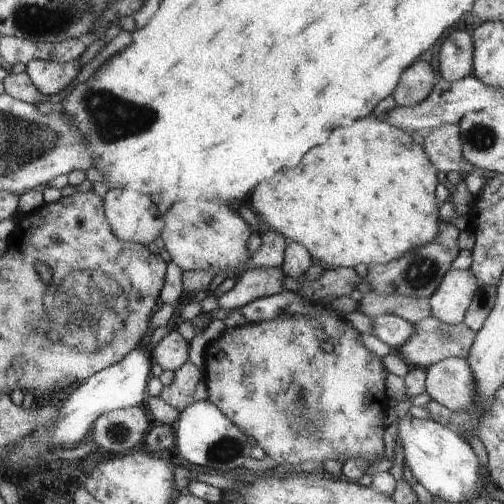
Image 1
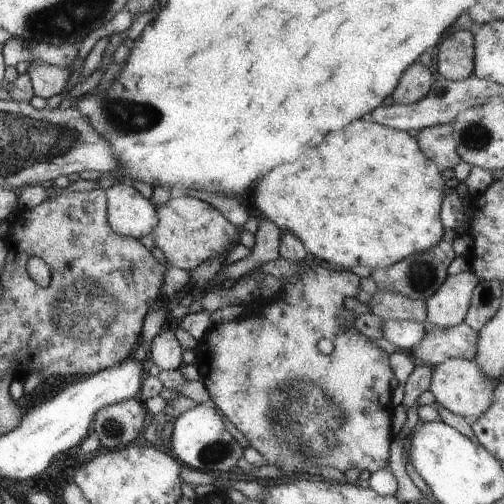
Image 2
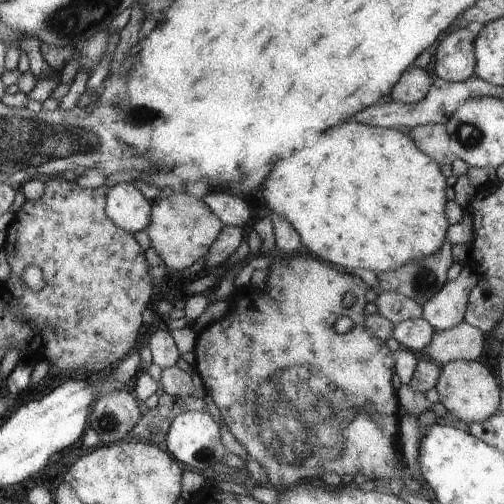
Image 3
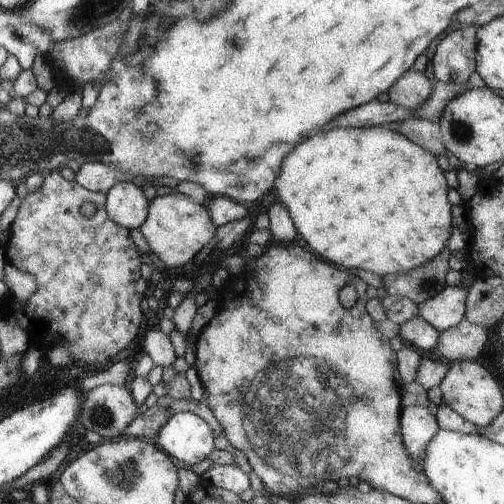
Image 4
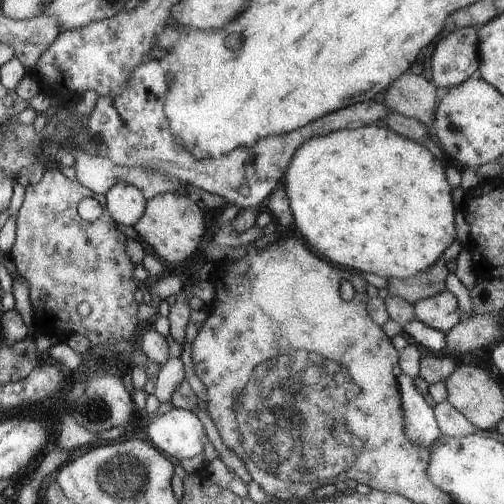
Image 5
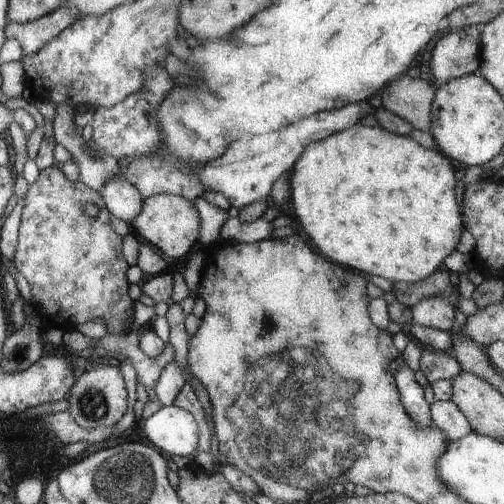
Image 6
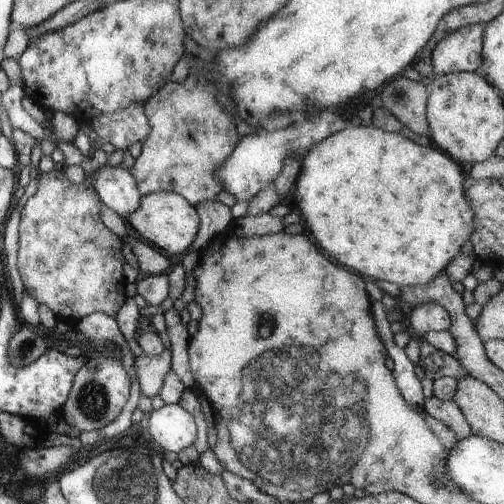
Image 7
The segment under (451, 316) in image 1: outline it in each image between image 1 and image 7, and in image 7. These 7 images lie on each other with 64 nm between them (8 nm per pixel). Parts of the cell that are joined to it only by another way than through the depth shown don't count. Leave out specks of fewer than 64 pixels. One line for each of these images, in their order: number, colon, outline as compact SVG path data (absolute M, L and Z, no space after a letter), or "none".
2: M469 268L457 276L447 274L445 282L437 286L437 290L425 300L425 324L439 328L453 328L463 324L477 282L479 278Z
3: M463 266L459 276L433 294L429 300L421 302L421 318L437 330L451 330L463 322L467 310L467 296L471 288L479 282L477 274L469 266Z
4: M475 276L463 280L465 288L457 286L445 286L441 292L435 292L429 298L423 298L417 302L417 316L423 318L429 326L433 326L439 332L445 332L457 322L465 318L465 296L467 288L475 282Z
5: M437 292L431 298L423 298L419 302L413 304L415 310L415 320L423 322L429 328L441 330L443 334L447 334L449 330L453 330L453 326L457 326L457 322L461 322L465 318L465 314L461 312L455 294L451 292Z
6: M441 298L419 300L419 304L411 308L411 324L429 330L449 332L453 324L453 308Z
7: M419 304L409 314L409 324L415 334L425 336L427 332L443 332L449 330L449 314L439 304Z

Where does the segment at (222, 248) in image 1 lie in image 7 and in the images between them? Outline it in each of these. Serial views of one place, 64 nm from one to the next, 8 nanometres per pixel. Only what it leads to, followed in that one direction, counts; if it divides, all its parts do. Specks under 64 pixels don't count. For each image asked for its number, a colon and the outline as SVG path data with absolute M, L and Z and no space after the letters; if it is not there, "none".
2: M177 196L169 198L165 204L157 206L157 226L153 228L153 244L163 252L167 266L169 268L179 268L179 270L195 270L199 264L217 258L221 252L225 252L235 240L235 246L239 244L239 230L225 220L211 204L187 198L187 196Z
3: M169 194L167 198L157 198L151 202L151 222L143 230L157 256L163 260L167 270L183 270L199 256L207 254L211 244L217 240L223 224L215 218L215 214L203 204L203 200L195 200L189 194Z
4: M163 194L149 202L149 216L139 226L141 236L145 238L151 252L167 266L177 268L185 264L197 250L201 250L209 238L213 236L215 224L211 222L211 216L207 214L207 208L193 202L191 196L185 194Z
5: M159 194L147 200L145 214L137 220L133 230L139 234L141 240L145 240L151 246L151 252L155 256L159 256L161 260L165 260L165 264L169 264L169 262L181 262L197 248L201 236L205 234L205 224L207 222L201 208L195 206L195 202L189 200L189 196Z
6: M155 194L143 200L143 206L139 214L135 214L129 220L129 228L149 242L153 248L161 250L163 256L167 258L179 258L181 254L189 252L191 246L197 240L197 228L199 228L199 218L193 208L193 204L181 196L171 196L171 194Z
7: M175 192L143 194L141 206L137 206L133 214L127 214L125 220L143 240L147 240L165 254L183 254L193 242L193 236L197 236L197 210L193 204L189 204L183 196Z

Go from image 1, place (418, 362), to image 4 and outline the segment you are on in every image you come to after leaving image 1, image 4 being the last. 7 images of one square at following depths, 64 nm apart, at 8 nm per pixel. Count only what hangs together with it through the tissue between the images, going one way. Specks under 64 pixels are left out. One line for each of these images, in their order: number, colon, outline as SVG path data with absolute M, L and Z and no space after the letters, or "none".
2: M465 322L453 328L425 324L425 338L409 354L423 366L439 366L445 360L475 360L479 332Z
3: M461 322L451 330L437 330L429 346L421 354L427 354L437 364L445 366L455 360L475 362L483 352L483 346L485 346L483 330L477 330Z
4: M467 318L457 322L457 326L439 334L435 352L451 362L463 362L475 358L485 342L487 342L487 328L479 324L471 324Z

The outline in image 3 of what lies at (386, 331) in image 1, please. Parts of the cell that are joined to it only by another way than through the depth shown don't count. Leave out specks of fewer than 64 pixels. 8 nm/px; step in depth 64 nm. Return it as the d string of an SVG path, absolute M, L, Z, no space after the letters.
M419 318L419 320L405 320L395 324L391 336L407 350L423 352L429 346L433 334L435 334L435 328L427 324L423 318Z

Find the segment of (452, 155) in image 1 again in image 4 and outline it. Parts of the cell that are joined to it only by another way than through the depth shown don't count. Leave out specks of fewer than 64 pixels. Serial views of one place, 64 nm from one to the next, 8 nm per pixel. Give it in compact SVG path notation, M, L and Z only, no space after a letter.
M409 118L403 120L395 126L397 132L401 132L405 138L409 138L413 144L429 150L431 154L443 154L445 156L445 146L443 146L443 138L441 138L441 130L435 122L429 120L419 120L419 118Z

